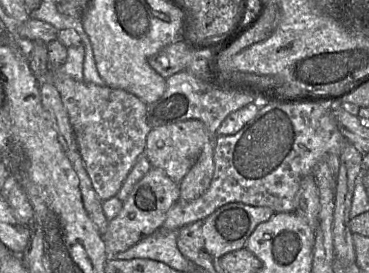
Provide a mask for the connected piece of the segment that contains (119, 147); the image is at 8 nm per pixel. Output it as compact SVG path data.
M49 65L49 74L50 81L58 90L62 103L68 113L79 154L94 191L101 201L116 196L135 161L144 154L146 137L151 129L147 122L147 104L135 95L122 89L111 88L107 85L99 86L85 81L76 81L65 74L61 67L52 68Z

